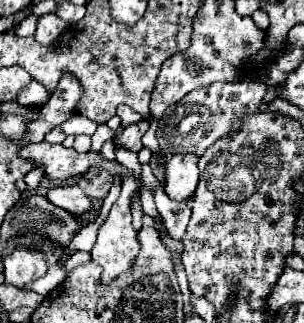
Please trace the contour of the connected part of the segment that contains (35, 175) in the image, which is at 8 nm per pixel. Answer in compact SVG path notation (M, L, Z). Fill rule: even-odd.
M34 168L33 170L31 170L24 178L24 181L27 184L27 190L25 190L25 192L36 189L38 187L37 184L40 183L43 176L44 174L41 168Z

